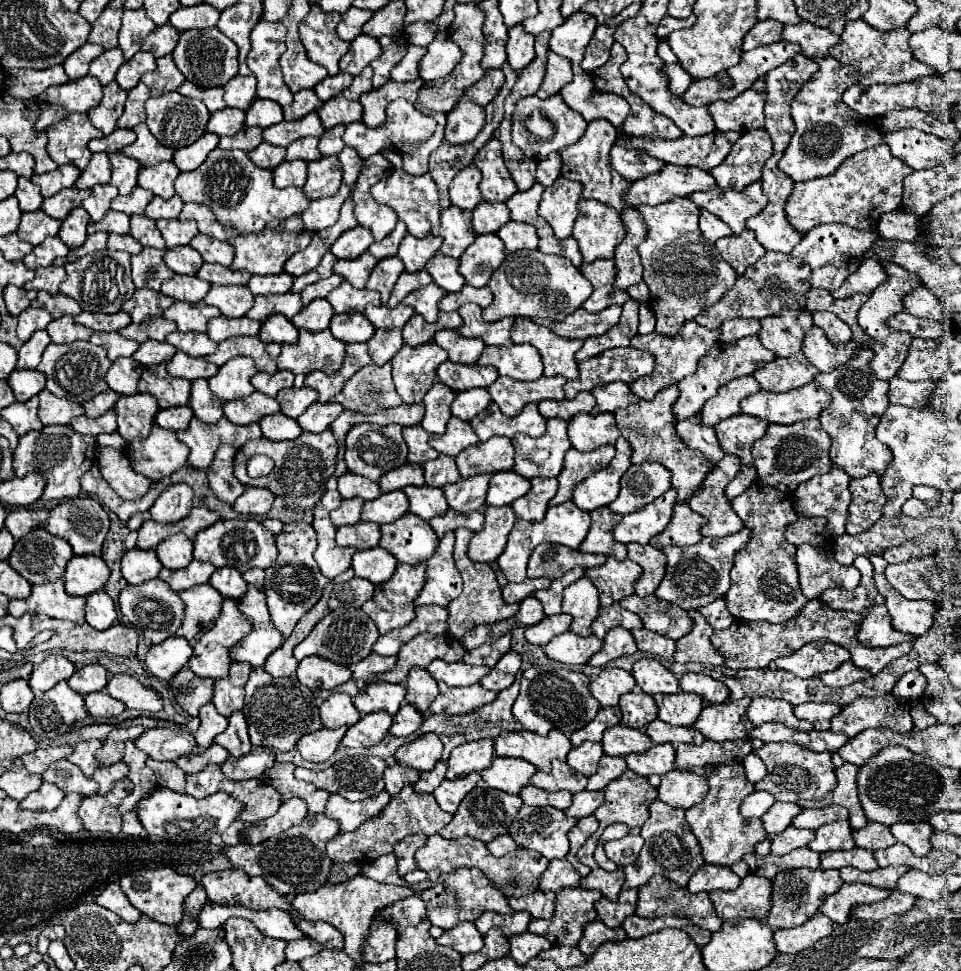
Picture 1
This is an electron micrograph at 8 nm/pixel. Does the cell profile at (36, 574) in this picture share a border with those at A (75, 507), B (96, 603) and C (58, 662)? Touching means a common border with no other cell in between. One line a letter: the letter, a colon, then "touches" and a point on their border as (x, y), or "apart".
A: touches (60, 538)
B: apart
C: apart

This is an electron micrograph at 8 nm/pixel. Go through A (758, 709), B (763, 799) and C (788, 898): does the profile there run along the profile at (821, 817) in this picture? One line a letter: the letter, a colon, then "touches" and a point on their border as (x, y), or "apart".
A: apart
B: apart
C: apart

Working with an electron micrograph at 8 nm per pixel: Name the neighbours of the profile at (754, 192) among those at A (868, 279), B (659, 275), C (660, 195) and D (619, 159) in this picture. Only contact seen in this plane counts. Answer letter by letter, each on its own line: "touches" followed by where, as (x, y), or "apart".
A: apart
B: touches (693, 203)
C: touches (700, 190)
D: apart

